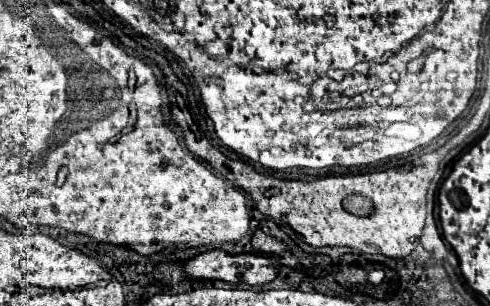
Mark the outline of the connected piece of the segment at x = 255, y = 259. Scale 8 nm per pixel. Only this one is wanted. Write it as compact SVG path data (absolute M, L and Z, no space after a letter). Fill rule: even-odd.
M207 251L185 263L185 273L197 279L221 279L229 283L247 283L261 287L271 283L279 269L267 255L229 255L225 251Z

